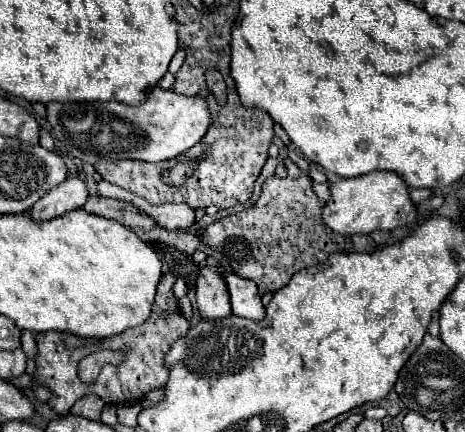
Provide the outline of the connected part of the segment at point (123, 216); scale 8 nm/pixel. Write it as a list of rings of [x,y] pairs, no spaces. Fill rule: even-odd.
[[[90,194],[84,210],[96,216],[104,216],[104,218],[112,218],[118,220],[120,224],[128,226],[128,228],[154,228],[156,222],[142,210],[138,210],[136,206],[122,202],[122,200],[112,200],[112,198],[104,198],[98,194]]]

